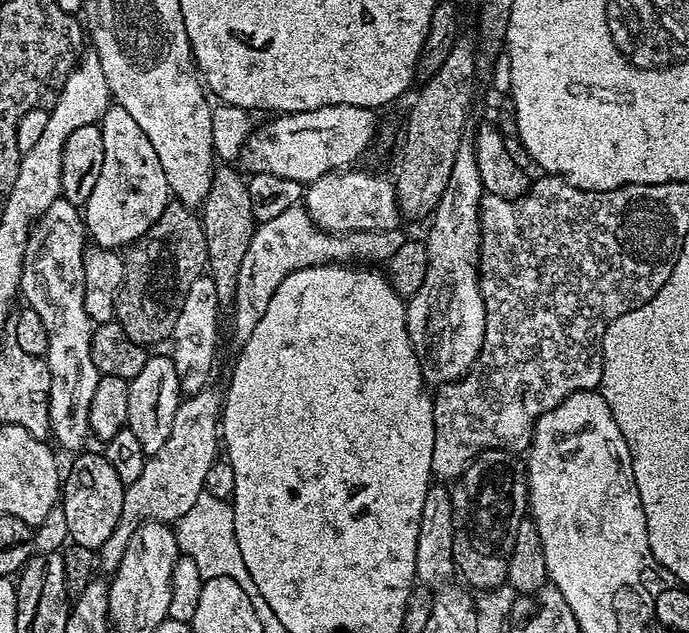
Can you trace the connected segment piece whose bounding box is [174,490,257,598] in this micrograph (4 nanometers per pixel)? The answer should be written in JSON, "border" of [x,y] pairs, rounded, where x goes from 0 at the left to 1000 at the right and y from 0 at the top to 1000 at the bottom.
{"border":[[[298,774],[287,784],[286,791],[261,821],[254,826],[253,839],[258,856],[260,870],[277,882],[292,912],[337,913],[345,926],[356,932],[360,942],[373,943],[373,927],[363,913],[363,904],[351,883],[345,856],[340,844],[340,815],[335,795],[311,782],[305,774]]]}

